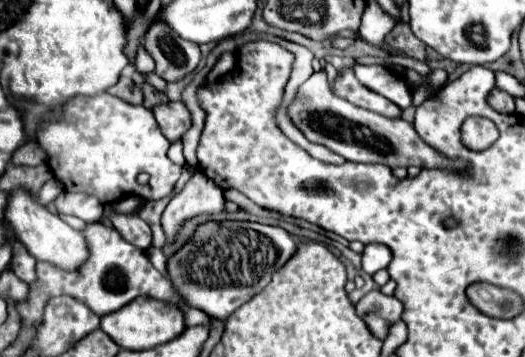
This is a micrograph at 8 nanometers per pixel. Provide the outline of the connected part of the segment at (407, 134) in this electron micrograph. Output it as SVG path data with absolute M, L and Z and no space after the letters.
M314 72L298 90L298 96L294 104L288 110L292 122L302 130L302 134L316 144L322 144L330 148L332 152L344 156L352 162L374 162L374 164L386 164L390 168L398 166L420 166L420 168L450 168L450 170L462 170L462 160L448 160L442 154L438 154L434 148L430 148L414 130L412 122L406 122L402 118L386 118L374 112L368 112L364 108L358 108L338 96L332 94L326 72Z

